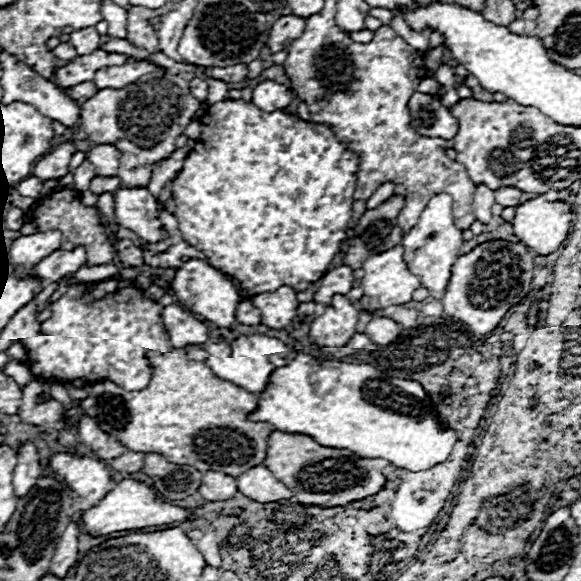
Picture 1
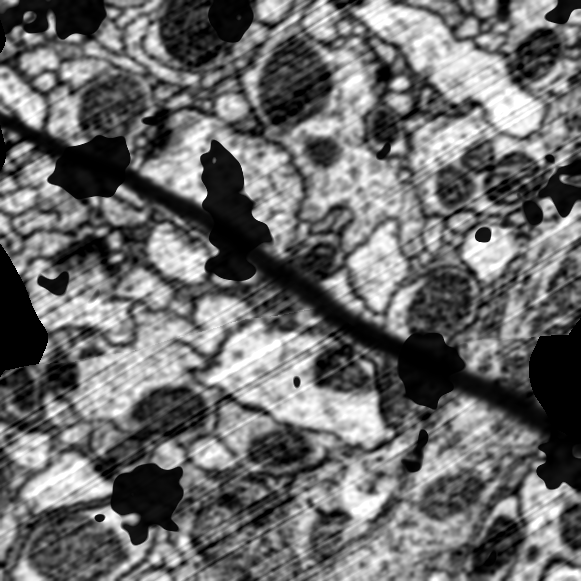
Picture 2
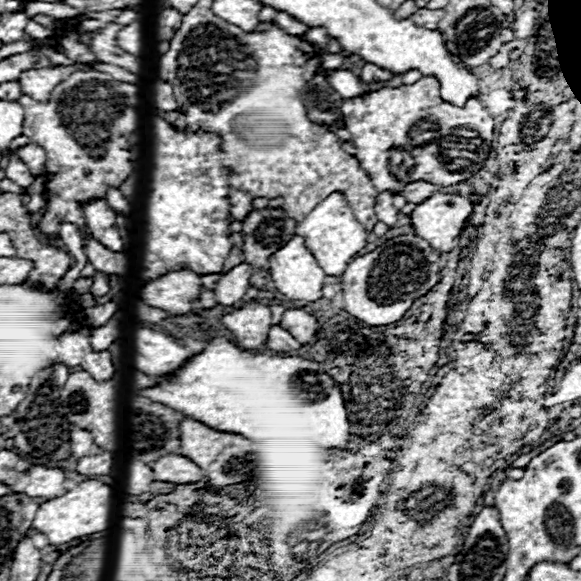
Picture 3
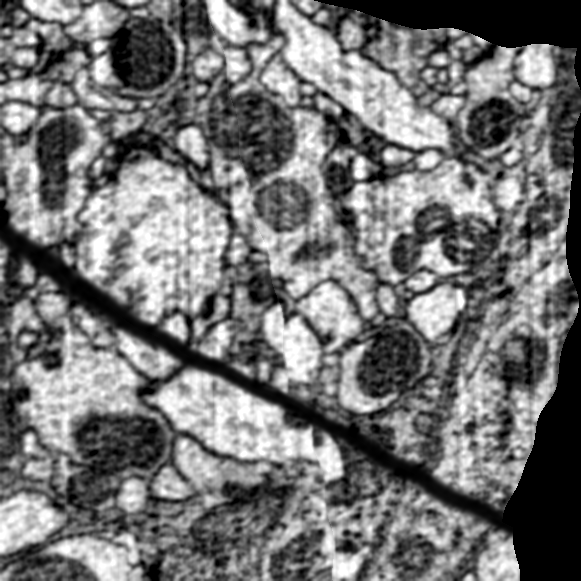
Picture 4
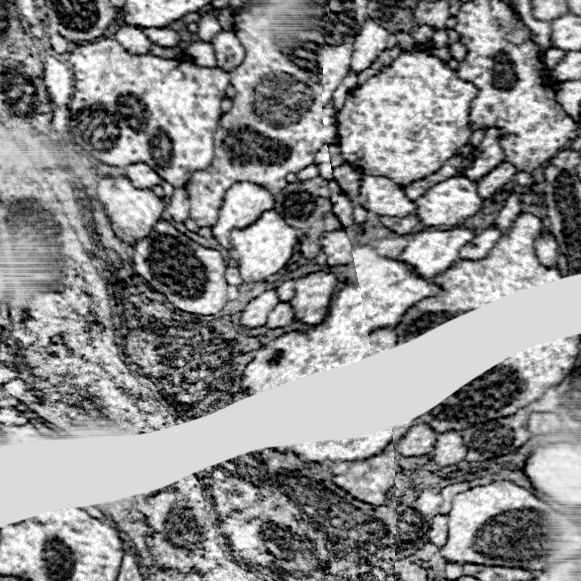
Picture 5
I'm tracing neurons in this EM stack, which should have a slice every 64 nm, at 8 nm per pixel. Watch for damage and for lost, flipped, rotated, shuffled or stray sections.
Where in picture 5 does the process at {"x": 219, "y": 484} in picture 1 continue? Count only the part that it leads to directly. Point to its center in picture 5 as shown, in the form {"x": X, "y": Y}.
{"x": 449, "y": 448}

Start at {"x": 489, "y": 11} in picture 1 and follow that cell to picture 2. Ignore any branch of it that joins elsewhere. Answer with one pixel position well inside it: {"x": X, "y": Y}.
{"x": 469, "y": 27}

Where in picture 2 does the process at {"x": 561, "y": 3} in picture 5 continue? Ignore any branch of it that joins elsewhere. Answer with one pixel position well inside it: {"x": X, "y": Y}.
{"x": 76, "y": 71}

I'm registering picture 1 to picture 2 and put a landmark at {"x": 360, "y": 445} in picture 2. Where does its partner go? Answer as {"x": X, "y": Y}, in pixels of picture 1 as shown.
{"x": 409, "y": 464}

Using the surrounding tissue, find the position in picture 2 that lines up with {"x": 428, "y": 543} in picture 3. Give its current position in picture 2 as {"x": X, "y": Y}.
{"x": 441, "y": 540}

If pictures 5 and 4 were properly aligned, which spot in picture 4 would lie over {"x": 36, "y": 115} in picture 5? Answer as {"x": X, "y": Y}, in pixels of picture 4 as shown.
{"x": 529, "y": 230}

